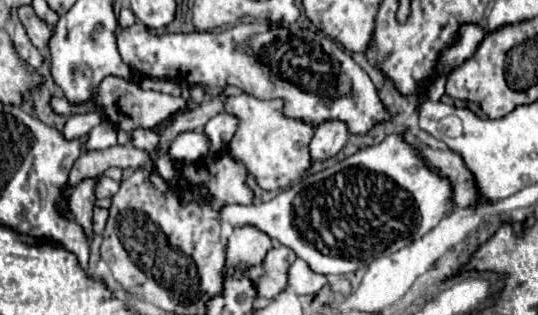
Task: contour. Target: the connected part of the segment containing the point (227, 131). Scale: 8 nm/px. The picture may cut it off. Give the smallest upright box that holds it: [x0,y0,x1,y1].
[205,112,237,156]

